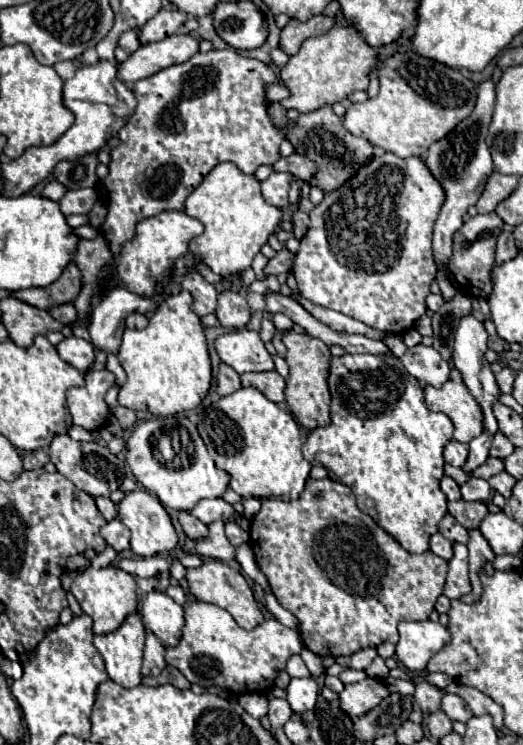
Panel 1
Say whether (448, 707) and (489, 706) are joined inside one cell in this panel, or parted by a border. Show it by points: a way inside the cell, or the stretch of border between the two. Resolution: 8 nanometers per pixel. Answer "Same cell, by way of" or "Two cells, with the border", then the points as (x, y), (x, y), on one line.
Two cells, with the border (445, 691), (461, 697), (472, 710), (473, 716)

